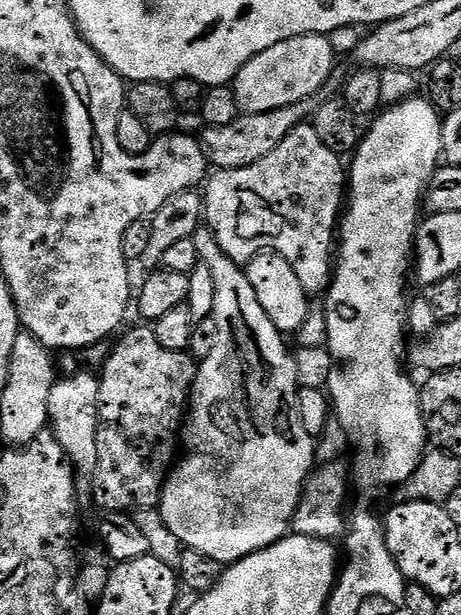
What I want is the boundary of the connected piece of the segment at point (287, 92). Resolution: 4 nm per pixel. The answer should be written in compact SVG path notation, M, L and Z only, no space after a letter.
M307 34L275 42L275 46L255 54L255 58L248 60L238 70L236 78L231 81L235 102L239 102L242 114L267 114L267 110L279 110L295 102L312 100L328 82L333 63L338 63L338 60L325 34Z

